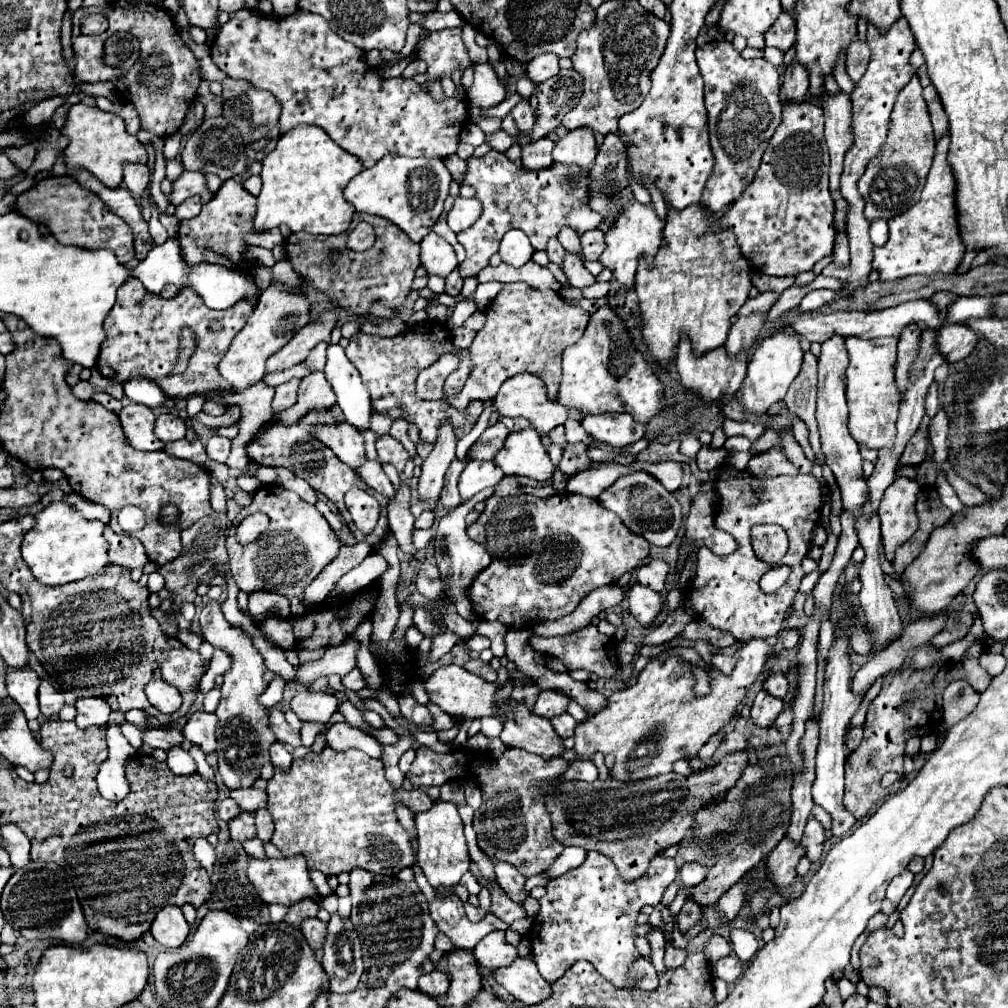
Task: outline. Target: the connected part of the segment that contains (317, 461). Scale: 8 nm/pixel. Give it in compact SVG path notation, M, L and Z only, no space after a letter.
M312 409L312 411L308 411L300 421L296 421L294 425L284 425L284 423L280 423L280 421L268 421L268 423L262 427L260 435L258 435L256 439L252 439L252 441L246 443L246 455L250 457L250 461L254 461L254 463L258 463L258 465L286 467L286 469L290 469L292 473L296 473L298 477L306 479L316 491L324 493L324 495L340 509L340 513L342 513L342 515L346 517L346 521L348 521L350 531L354 531L354 525L352 525L350 515L348 515L348 511L346 511L346 507L344 507L344 493L346 493L350 487L354 487L354 485L362 487L364 491L370 491L370 493L378 499L378 503L380 503L380 507L382 507L382 514L378 520L378 525L376 525L376 529L370 533L370 543L376 545L378 541L382 541L384 531L389 527L386 514L386 511L388 511L388 509L386 509L386 507L388 507L388 501L386 501L380 493L374 493L364 481L360 481L360 477L356 477L356 471L354 471L354 469L350 469L348 465L344 465L324 443L320 443L320 441L312 435L312 431L310 431L312 425L328 425L328 423L336 423L336 419L332 417L330 409Z

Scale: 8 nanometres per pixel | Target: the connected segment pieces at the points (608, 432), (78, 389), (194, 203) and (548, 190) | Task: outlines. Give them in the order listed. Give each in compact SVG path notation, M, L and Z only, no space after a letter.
M602 413L588 415L582 421L582 427L596 439L614 447L624 447L636 443L644 437L644 425L634 421L628 413Z
M78 381L78 383L72 387L74 397L78 397L80 401L88 401L88 399L92 397L92 391L94 391L94 387L90 385L90 381Z
M192 195L192 197L188 197L184 203L180 203L180 205L176 207L176 213L174 213L174 215L176 215L180 221L192 219L192 217L196 217L196 215L200 213L200 207L202 207L200 195Z
M491 149L484 157L470 157L468 161L468 173L464 177L464 183L472 185L476 189L476 197L484 205L482 217L462 231L458 235L460 245L466 249L466 259L458 265L460 277L476 277L484 267L488 267L488 259L498 253L500 239L510 229L520 229L528 235L532 247L536 251L546 249L548 241L552 237L558 237L562 227L572 227L578 235L582 235L588 229L600 227L604 217L588 205L590 199L590 177L588 169L572 167L572 165L560 165L554 163L548 169L526 169L516 167L504 153Z

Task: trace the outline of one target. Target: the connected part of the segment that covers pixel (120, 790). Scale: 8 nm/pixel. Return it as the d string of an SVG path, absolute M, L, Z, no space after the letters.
M102 765L98 771L98 791L108 801L122 801L130 793L126 765Z

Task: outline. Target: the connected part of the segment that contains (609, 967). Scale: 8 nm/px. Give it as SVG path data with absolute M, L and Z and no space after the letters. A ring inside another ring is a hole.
M590 851L586 861L552 879L546 889L548 893L540 899L540 911L534 919L534 927L530 931L530 941L532 941L532 959L534 963L538 965L538 971L544 979L548 979L550 983L558 981L576 961L590 961L594 965L594 969L604 977L608 979L614 987L618 989L638 989L636 981L628 977L628 969L630 965L640 957L636 945L634 945L634 939L636 939L636 919L640 915L640 909L644 905L658 905L666 887L676 879L678 875L678 867L674 863L674 859L670 857L664 857L662 853L658 853L656 857L652 857L650 861L650 867L646 869L646 873L642 877L638 877L636 881L624 881L614 865L614 861L610 857L604 857L602 853L596 853L596 851ZM594 893L604 893L604 905L600 903L600 899L594 895Z

